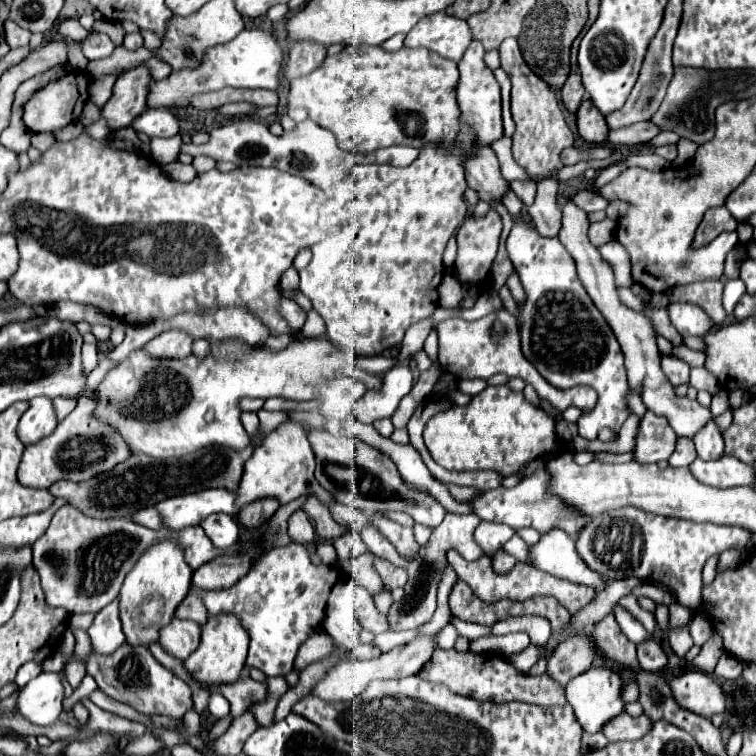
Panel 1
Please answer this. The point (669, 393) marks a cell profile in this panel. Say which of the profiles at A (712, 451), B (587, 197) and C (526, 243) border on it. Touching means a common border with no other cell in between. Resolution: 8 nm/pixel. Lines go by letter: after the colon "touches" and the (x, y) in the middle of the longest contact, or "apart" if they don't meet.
A: touches (701, 426)
B: touches (578, 205)
C: touches (598, 310)

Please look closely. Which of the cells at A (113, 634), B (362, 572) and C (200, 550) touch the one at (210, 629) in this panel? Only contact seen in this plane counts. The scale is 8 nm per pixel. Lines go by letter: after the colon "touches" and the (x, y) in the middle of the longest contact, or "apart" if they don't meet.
A: apart
B: apart
C: apart

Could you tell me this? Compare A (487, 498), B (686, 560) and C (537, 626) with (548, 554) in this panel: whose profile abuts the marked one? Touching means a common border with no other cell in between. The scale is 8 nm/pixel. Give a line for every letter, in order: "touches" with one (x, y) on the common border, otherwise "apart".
A: touches (559, 529)
B: touches (584, 560)
C: apart

